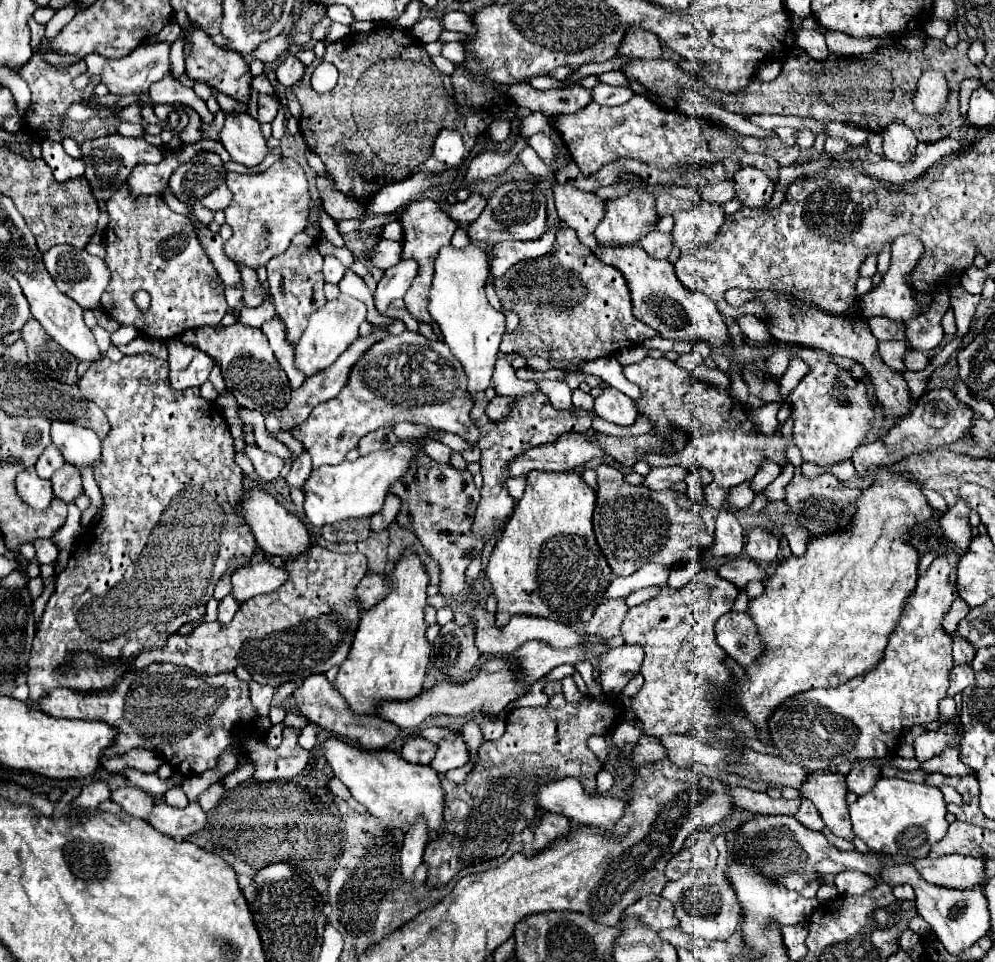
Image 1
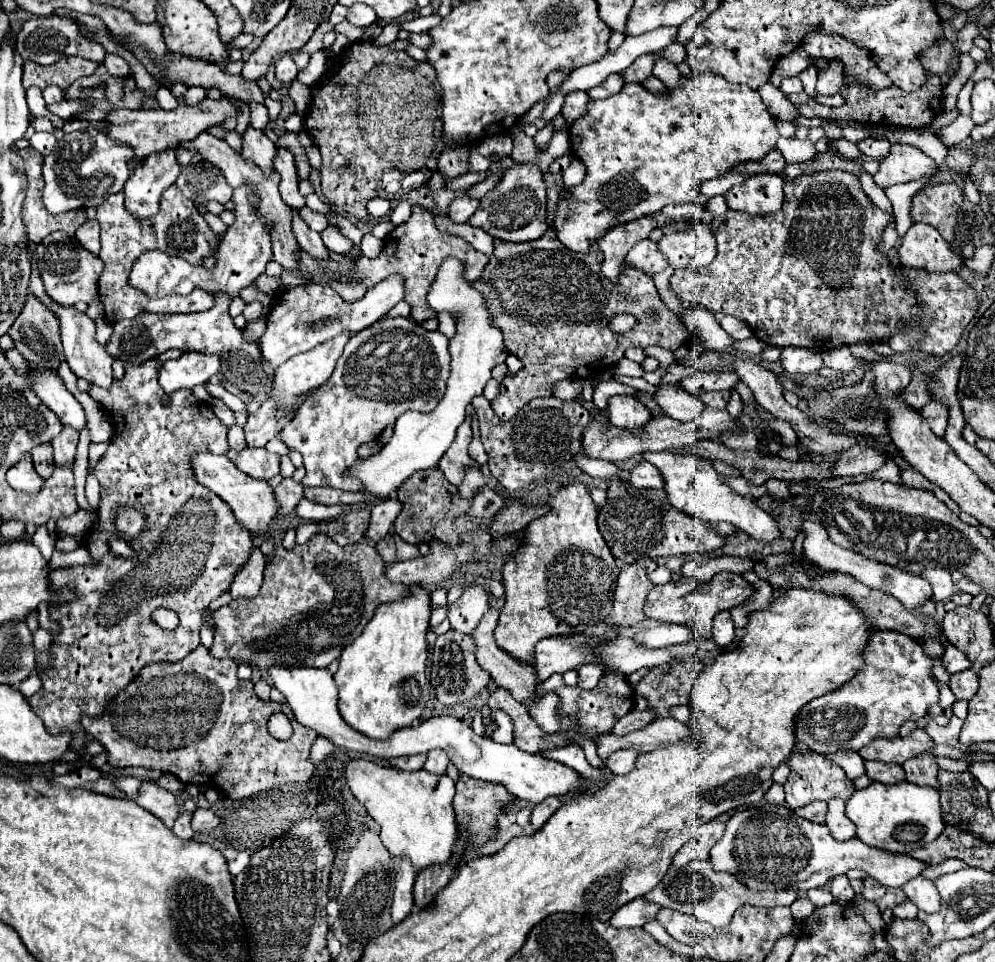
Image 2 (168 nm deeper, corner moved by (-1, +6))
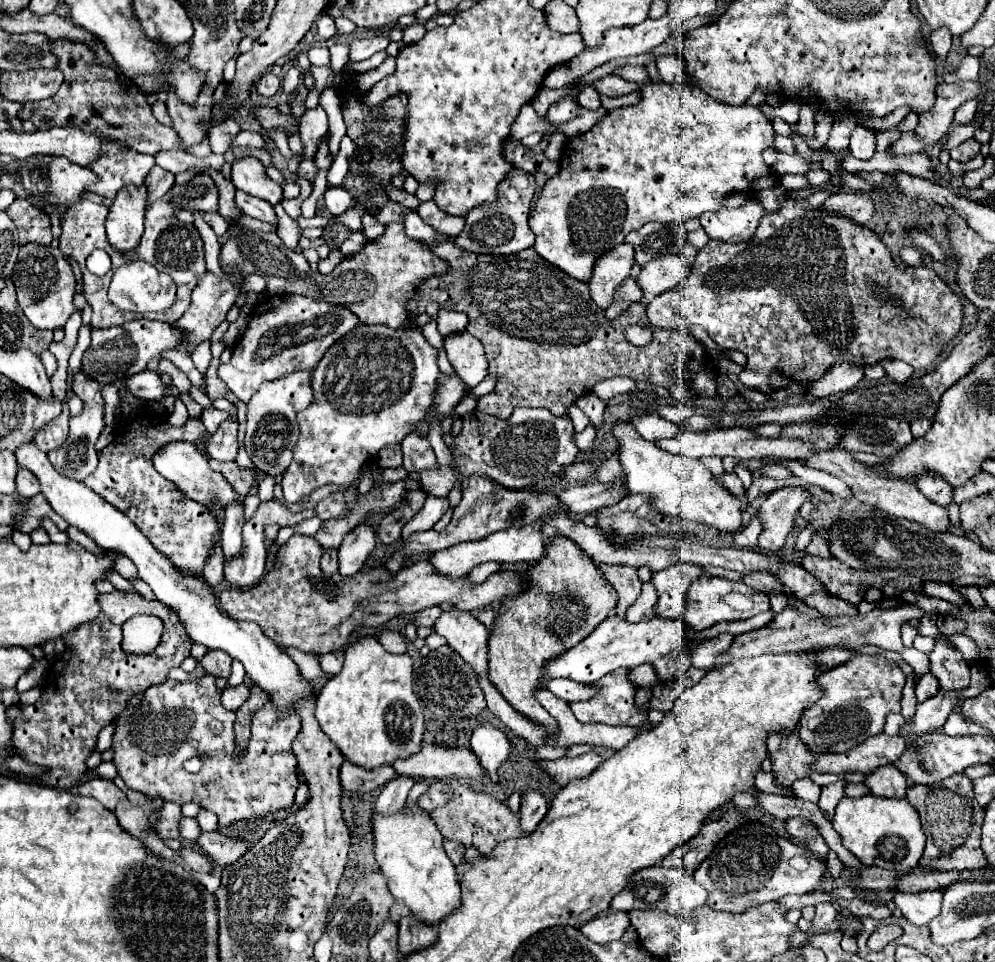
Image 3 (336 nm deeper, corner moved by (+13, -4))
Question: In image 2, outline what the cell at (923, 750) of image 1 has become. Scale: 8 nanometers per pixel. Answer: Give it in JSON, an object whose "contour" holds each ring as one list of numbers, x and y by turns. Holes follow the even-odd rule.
{"contour":[[916,728,908,738,894,738,894,742,886,740,874,740,874,744,866,746,862,752,858,752,864,760,880,760,880,762,892,762,902,764,910,758,922,756,934,748,932,738,924,728]]}

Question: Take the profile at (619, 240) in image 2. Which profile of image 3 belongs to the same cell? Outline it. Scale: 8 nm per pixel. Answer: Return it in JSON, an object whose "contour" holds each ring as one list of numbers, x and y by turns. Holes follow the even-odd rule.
{"contour":[[620,244,608,254,604,254,596,266,590,280,590,298,598,304,598,308,606,310,612,304,616,288,630,276,634,264,634,252,628,244]]}

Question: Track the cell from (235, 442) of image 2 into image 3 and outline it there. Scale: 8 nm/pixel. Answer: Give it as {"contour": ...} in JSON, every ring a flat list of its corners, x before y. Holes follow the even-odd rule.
{"contour":[[202,408,202,416,200,416,200,420,208,432,216,432,218,424,228,418,230,418,230,414,226,410,216,410,216,408]]}

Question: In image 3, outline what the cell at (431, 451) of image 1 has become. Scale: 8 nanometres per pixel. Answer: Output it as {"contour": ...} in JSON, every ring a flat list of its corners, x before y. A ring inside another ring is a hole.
{"contour":[[428,496,422,510,414,514,414,518,404,526,402,530,402,538,406,540,410,534,414,532,422,532,422,530,432,530,432,526,444,516,444,512,448,510,448,498,434,498]]}

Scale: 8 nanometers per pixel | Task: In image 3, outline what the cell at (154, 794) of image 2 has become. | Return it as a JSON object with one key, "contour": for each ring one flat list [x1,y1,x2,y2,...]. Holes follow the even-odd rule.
{"contour":[[164,804,162,808,162,814,160,814,160,828,156,828,160,832,160,836,164,840,168,838,180,838,180,830,178,830,178,824,182,820,182,812,180,812,180,804]]}

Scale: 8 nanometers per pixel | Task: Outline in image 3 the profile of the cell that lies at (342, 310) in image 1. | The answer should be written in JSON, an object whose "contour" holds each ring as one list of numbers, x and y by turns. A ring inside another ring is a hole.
{"contour":[[292,372,292,376,284,376,284,380,262,384,248,402,248,426,242,446,260,474,276,478,288,470,300,436,296,414,312,402,310,376,312,372]]}

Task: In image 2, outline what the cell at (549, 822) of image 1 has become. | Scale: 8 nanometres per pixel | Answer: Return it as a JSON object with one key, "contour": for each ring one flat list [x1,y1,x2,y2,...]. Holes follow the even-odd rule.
{"contour":[[546,798,546,802,540,802,538,806,532,808,532,816,530,816,530,824,534,830,540,830,548,818,562,806,560,798]]}

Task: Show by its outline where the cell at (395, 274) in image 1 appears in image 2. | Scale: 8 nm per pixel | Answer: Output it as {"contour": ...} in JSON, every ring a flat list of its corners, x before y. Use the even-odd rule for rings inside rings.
{"contour":[[392,274,390,278,378,282,372,286,360,300,356,302,344,302,330,286,326,284,308,284,298,288,286,288,280,292,272,304,270,316,268,316,268,328,260,336,262,354,274,368,278,368,288,358,306,352,320,342,326,342,334,338,340,332,360,332,380,318,388,314,390,308,394,308,404,298,404,280,398,274]]}

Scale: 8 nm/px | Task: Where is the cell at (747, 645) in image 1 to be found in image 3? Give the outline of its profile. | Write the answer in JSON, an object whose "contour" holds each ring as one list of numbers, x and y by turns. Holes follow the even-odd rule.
{"contour":[[726,632,716,636,716,638,710,638,710,640,704,640,696,646,696,652,692,654,692,666,698,668,698,670,712,670,716,668,716,656,720,652,726,652,732,644,732,636,728,636]]}

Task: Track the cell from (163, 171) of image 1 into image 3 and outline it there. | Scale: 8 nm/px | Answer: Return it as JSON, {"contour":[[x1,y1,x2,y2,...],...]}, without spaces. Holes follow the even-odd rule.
{"contour":[[124,188,110,206,106,218,106,236,112,248,118,252,132,252,144,230,146,192,140,188]]}

